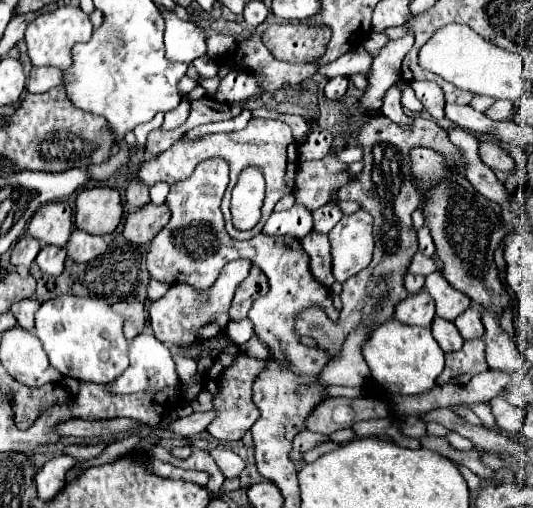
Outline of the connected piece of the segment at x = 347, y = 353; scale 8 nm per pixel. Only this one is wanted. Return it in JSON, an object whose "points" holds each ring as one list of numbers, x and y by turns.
{"points":[[363,323,359,329,355,329,345,345,339,357,331,359,325,369,319,373,317,383,319,385,347,385,347,387,361,387,371,379,371,371,361,355,361,345,367,337,367,329,371,325]]}

